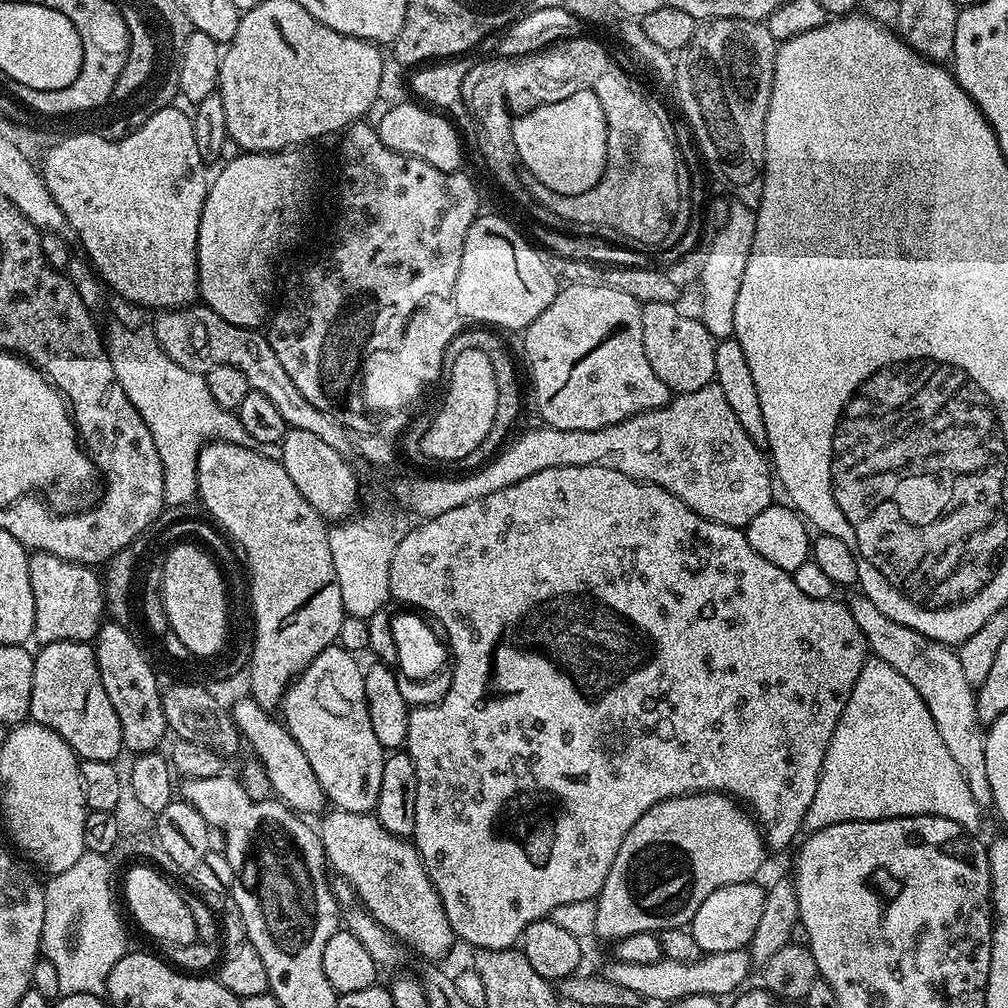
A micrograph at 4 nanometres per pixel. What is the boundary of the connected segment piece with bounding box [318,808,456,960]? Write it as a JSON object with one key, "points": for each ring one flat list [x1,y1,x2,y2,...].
{"points":[[337,808,330,812,323,815,324,820,318,826,329,867,354,886,368,912,371,912,396,939,407,947,412,946,418,953,428,958,442,959,456,941,456,935,442,906,441,896,434,890,429,874,421,862,415,843,390,834,381,826,379,820,369,813,342,811]]}

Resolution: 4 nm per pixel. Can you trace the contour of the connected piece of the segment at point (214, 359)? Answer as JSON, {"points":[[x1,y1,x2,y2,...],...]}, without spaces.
{"points":[[203,306,165,308,157,311,155,316,156,321,151,322,150,328,161,343,162,350,178,365,201,374,214,370,214,366,234,366,234,370,242,370,242,374,246,374,246,382,251,391,266,394,266,398,274,402,288,428,307,430,317,435,326,446,332,446,345,458,350,456,351,451,355,451,356,440,337,419,338,416,333,412,318,410,303,397,298,386,291,381,290,374,286,374,282,362,278,362,278,354,274,354,263,331,234,326,226,322,226,318,218,318,214,310]]}

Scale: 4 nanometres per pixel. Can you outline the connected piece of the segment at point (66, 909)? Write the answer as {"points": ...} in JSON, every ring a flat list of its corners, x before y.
{"points":[[85,852,70,870,55,873,44,884,46,914,40,947,43,959,54,962,61,993,103,993,110,970,130,951,128,932,112,897,111,867,109,857]]}

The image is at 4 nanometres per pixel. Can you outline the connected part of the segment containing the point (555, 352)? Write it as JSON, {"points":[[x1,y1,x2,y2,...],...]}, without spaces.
{"points":[[602,282,568,284,565,288,563,285,557,291,554,302,550,302,550,306,546,306,546,310,542,310,542,314,538,314,538,318,534,318,534,322,530,322,530,326,523,329,522,336,524,336,524,360,528,363,528,376,532,379,532,396,536,399,536,408,540,411,541,418,544,419,541,421,549,428,598,430,606,426,614,426,626,418,637,416,640,412,649,412,668,404,670,393,666,382,662,382,662,378,658,378,658,374,654,374,654,370,650,366,650,358,646,358,646,346,642,346,642,305,639,300,622,290,607,288]]}

